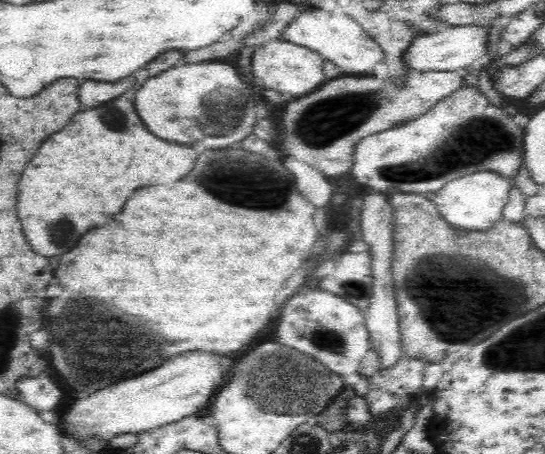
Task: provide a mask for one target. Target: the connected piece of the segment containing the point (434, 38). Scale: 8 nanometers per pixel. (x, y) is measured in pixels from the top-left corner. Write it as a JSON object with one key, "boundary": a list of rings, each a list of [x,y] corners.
{"boundary":[[[489,23],[483,24],[454,24],[440,26],[434,32],[416,37],[408,47],[404,60],[409,68],[416,70],[456,70],[469,67],[483,56],[490,56],[489,35],[492,27]]]}

